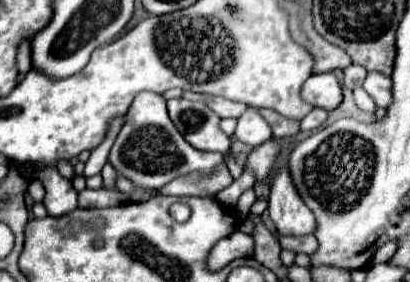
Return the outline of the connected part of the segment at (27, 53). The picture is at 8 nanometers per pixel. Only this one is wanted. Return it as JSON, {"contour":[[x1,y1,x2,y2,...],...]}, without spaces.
{"contour":[[28,43,20,45,20,51,18,51,18,69,20,71,30,71,32,69,32,47]]}

